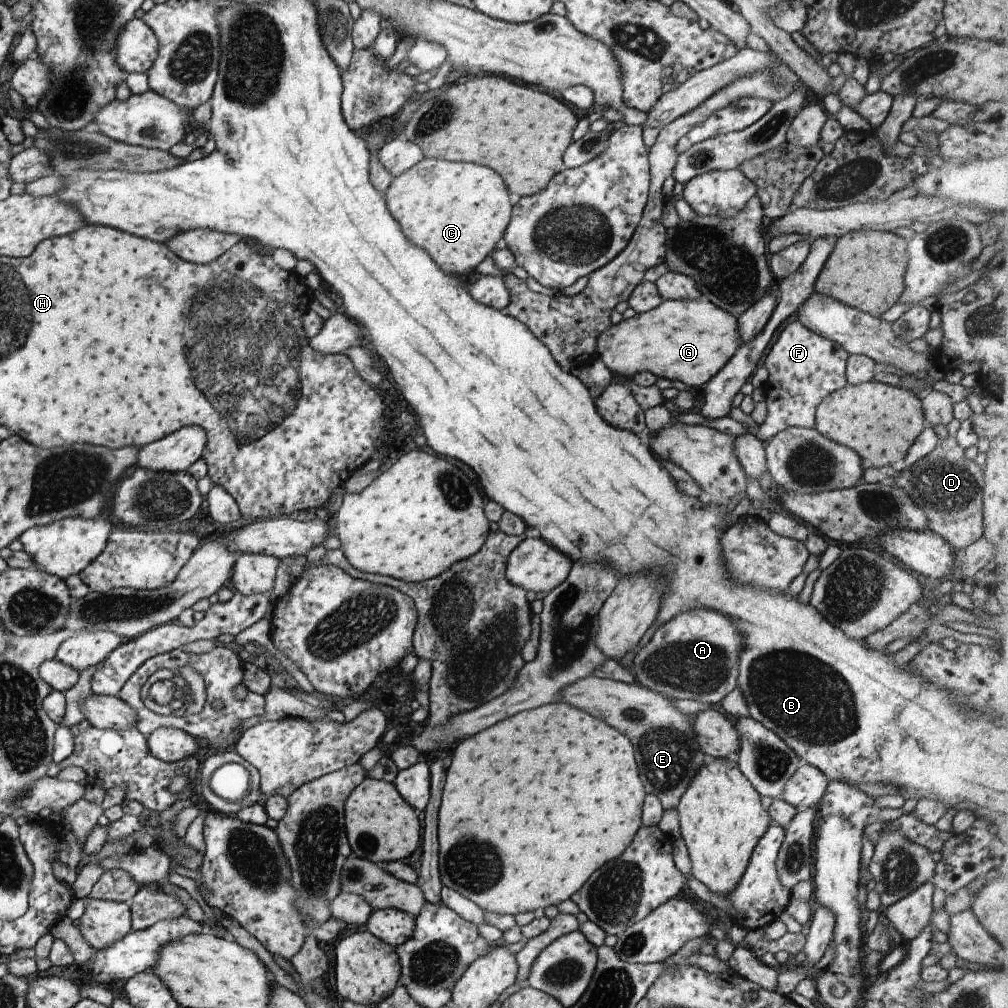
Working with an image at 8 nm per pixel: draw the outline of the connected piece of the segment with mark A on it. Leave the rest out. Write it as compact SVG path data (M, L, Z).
M705 608L678 613L654 632L648 643L635 650L632 672L638 684L658 692L667 699L688 698L719 707L719 702L737 688L737 655L742 650L741 632L726 615Z

